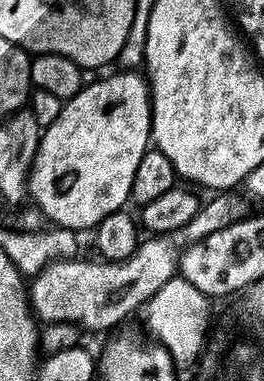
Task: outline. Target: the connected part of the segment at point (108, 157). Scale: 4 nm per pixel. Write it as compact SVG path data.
M135 70L118 71L113 73L108 80L95 80L92 84L90 81L72 100L64 103L61 114L57 114L57 119L48 128L42 129L39 138L39 149L33 158L33 166L27 179L27 191L30 199L32 201L35 199L36 206L51 219L48 221L56 228L71 228L76 234L82 233L82 228L94 230L98 228L100 222L105 218L109 218L113 213L120 211L124 207L123 203L126 205L131 199L133 177L137 174L137 165L141 163L141 158L147 153L147 149L151 144L151 89L146 75Z

